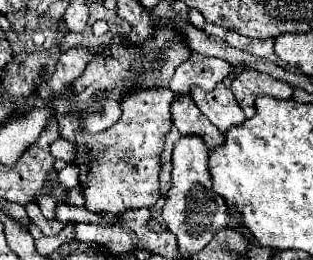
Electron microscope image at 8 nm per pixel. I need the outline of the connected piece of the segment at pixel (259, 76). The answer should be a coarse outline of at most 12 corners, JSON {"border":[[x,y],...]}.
{"border":[[243,70],[231,92],[245,116],[261,94],[287,100],[293,88],[257,70]]}

